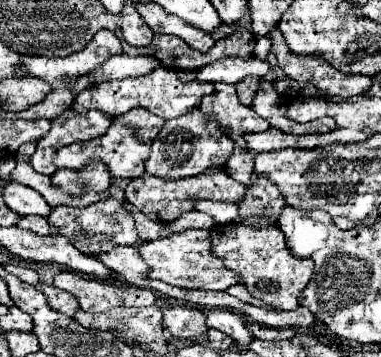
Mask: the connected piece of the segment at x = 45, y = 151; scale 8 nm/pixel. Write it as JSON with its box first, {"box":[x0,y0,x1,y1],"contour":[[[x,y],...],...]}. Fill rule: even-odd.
{"box":[31,107,111,175],"contour":[[[67,107],[61,115],[51,119],[49,133],[37,141],[37,151],[31,157],[31,165],[35,163],[35,171],[43,175],[53,175],[57,171],[55,163],[51,161],[51,155],[69,143],[75,141],[87,141],[103,135],[107,127],[111,125],[111,119],[97,109],[91,109],[87,113],[79,113],[73,107]]]}

